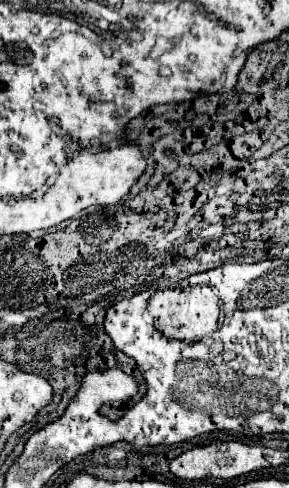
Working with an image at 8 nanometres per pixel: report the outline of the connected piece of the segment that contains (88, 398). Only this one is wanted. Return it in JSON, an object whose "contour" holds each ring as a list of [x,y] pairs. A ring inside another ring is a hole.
{"contour":[[[104,370],[104,372],[90,372],[84,376],[82,386],[76,394],[78,404],[86,406],[88,410],[94,410],[104,402],[124,402],[132,398],[138,390],[138,384],[132,376],[124,374],[122,370]]]}

